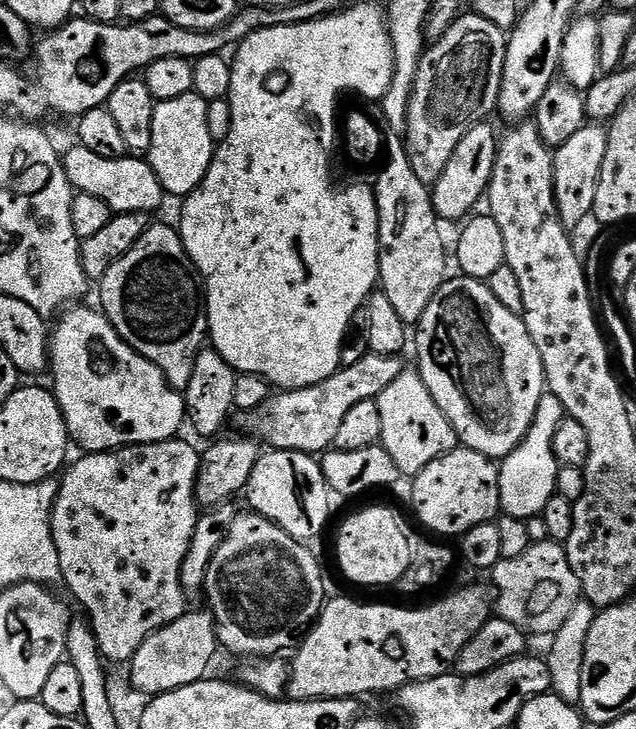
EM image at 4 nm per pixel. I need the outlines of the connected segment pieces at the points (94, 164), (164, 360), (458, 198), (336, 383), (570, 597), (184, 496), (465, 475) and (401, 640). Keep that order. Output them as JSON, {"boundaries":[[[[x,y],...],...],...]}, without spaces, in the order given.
{"boundaries":[[[[73,146],[63,153],[64,173],[69,184],[77,193],[94,194],[94,198],[102,198],[106,206],[114,214],[121,212],[142,212],[153,214],[166,201],[166,193],[162,182],[158,182],[158,174],[149,166],[147,159],[131,154],[122,158],[101,158],[94,150],[86,150]]],[[[149,223],[147,230],[134,246],[98,281],[100,304],[104,316],[118,330],[118,334],[142,358],[154,362],[176,392],[183,393],[194,370],[194,358],[205,347],[208,335],[208,309],[199,272],[186,254],[179,231],[168,224]]],[[[491,123],[476,124],[458,142],[454,154],[450,154],[450,162],[446,162],[446,170],[442,170],[442,178],[431,185],[432,205],[441,221],[460,220],[471,217],[477,211],[476,203],[485,199],[488,183],[494,174],[494,162],[500,149],[498,132],[491,128]]],[[[363,356],[354,362],[354,366],[341,368],[314,386],[269,395],[261,408],[243,413],[239,417],[240,424],[245,428],[245,433],[255,434],[264,444],[268,443],[269,449],[281,454],[323,454],[333,447],[334,437],[348,411],[357,402],[376,400],[382,390],[386,390],[386,386],[390,386],[390,382],[394,382],[394,378],[406,370],[406,364],[402,361],[400,356]]],[[[546,539],[537,544],[531,544],[526,550],[526,554],[518,554],[518,558],[506,558],[490,569],[492,584],[496,587],[494,592],[494,612],[499,619],[510,622],[518,626],[526,634],[532,632],[545,632],[551,634],[566,622],[570,610],[581,600],[580,583],[574,570],[570,570],[570,558],[566,554],[563,544],[556,544],[554,541]]],[[[173,438],[153,444],[129,444],[126,448],[117,448],[115,452],[94,452],[81,455],[81,460],[72,469],[69,467],[59,481],[60,489],[52,510],[52,532],[64,575],[64,583],[67,590],[72,591],[73,598],[88,611],[87,623],[98,642],[101,656],[108,662],[112,662],[112,660],[131,661],[138,646],[142,646],[142,642],[150,634],[154,634],[162,626],[179,619],[186,612],[186,606],[184,606],[186,597],[184,588],[180,585],[180,571],[186,550],[190,546],[190,538],[194,536],[194,526],[198,519],[196,479],[199,474],[201,453],[198,449],[196,450],[194,445],[187,444],[186,441],[180,439]]],[[[457,446],[453,452],[427,464],[411,481],[412,508],[417,518],[429,528],[429,533],[437,532],[432,534],[440,538],[459,538],[466,530],[491,524],[501,515],[499,472],[499,467],[488,457]]],[[[460,588],[453,596],[425,608],[331,600],[321,607],[316,623],[295,649],[287,699],[365,698],[371,692],[392,694],[407,684],[438,678],[455,665],[462,646],[490,618],[490,596],[480,588]]]]}

